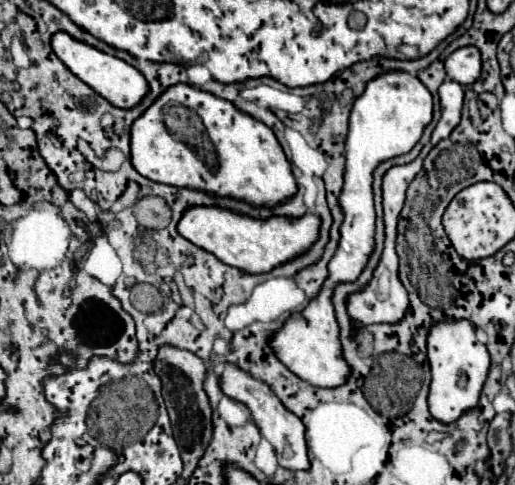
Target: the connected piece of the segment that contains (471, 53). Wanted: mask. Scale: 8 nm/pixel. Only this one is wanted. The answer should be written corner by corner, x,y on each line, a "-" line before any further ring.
474,46
458,48
446,58
446,74
450,80
458,82
460,86
468,86
480,78
480,52

